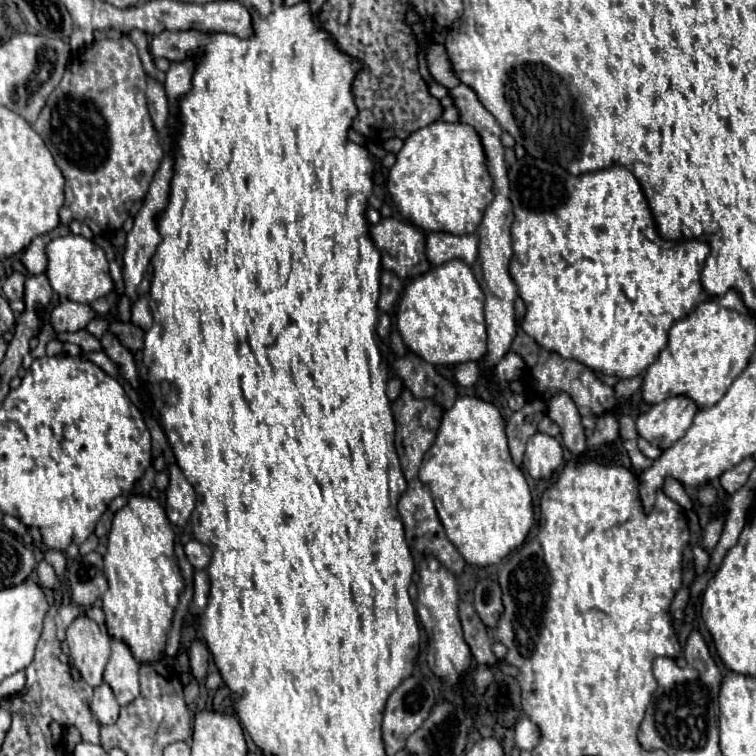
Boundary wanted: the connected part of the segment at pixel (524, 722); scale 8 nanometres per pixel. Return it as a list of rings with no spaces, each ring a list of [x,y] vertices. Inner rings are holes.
[[[521,719],[515,725],[515,743],[519,749],[531,751],[539,743],[539,727],[531,719]]]

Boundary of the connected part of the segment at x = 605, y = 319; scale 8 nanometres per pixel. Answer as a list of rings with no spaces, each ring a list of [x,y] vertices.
[[[523,157],[515,165],[509,167],[509,187],[511,187],[511,203],[513,203],[513,225],[511,225],[511,241],[513,241],[513,257],[509,263],[509,273],[519,289],[521,299],[525,301],[527,313],[523,317],[521,327],[525,329],[527,335],[531,335],[543,349],[555,351],[565,359],[575,359],[589,369],[603,373],[603,375],[617,375],[621,379],[637,377],[641,375],[655,359],[657,355],[667,347],[667,333],[669,327],[677,321],[683,319],[693,311],[701,297],[701,269],[705,265],[705,259],[709,255],[709,243],[699,241],[699,239],[689,239],[689,241],[665,241],[657,233],[655,219],[649,211],[649,203],[645,199],[645,193],[635,179],[635,175],[621,165],[613,165],[601,171],[593,173],[583,173],[583,175],[571,175],[559,165],[547,163],[543,159],[535,157]]]

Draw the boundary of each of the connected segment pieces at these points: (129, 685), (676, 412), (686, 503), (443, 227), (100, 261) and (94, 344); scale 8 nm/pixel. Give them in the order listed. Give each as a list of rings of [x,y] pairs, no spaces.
[[[111,639],[111,659],[105,667],[103,681],[111,685],[119,705],[131,703],[139,695],[139,663],[133,657],[127,643],[121,639]]]
[[[675,395],[657,405],[651,405],[637,419],[637,431],[651,445],[665,451],[687,433],[697,411],[699,407],[691,397]]]
[[[667,477],[667,479],[665,479],[665,483],[663,483],[663,491],[665,491],[665,495],[669,495],[673,501],[677,501],[683,509],[691,509],[691,507],[693,507],[693,503],[691,503],[689,495],[685,493],[683,485],[681,485],[677,479]]]
[[[435,121],[423,129],[413,131],[403,149],[397,153],[397,161],[389,171],[387,191],[401,211],[401,215],[411,221],[413,225],[421,227],[423,231],[445,231],[453,235],[467,235],[475,233],[479,227],[485,207],[493,201],[493,179],[487,171],[487,157],[481,145],[479,133],[467,123],[445,123]]]
[[[81,235],[55,237],[47,245],[47,277],[51,287],[61,299],[77,303],[93,303],[95,299],[107,297],[113,291],[113,279],[109,275],[109,263],[101,247]]]
[[[85,329],[75,331],[75,333],[59,333],[57,339],[61,343],[69,341],[69,343],[77,343],[79,347],[83,347],[83,351],[101,351],[101,343],[97,337],[93,337],[91,333],[87,333]]]

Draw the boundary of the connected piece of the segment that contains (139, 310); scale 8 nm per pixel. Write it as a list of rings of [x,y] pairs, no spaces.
[[[141,297],[137,303],[133,303],[131,323],[137,323],[137,327],[141,327],[143,331],[147,331],[153,325],[153,315],[151,315],[149,299],[147,297]]]

